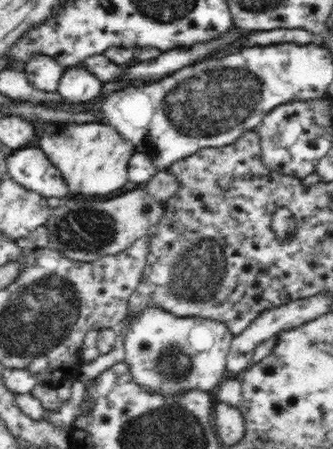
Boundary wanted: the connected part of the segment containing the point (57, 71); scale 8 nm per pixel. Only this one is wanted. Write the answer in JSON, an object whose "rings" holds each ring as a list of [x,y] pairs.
{"rings":[[[37,54],[26,63],[23,72],[34,89],[44,93],[55,93],[58,92],[58,83],[65,70],[56,59]]]}

